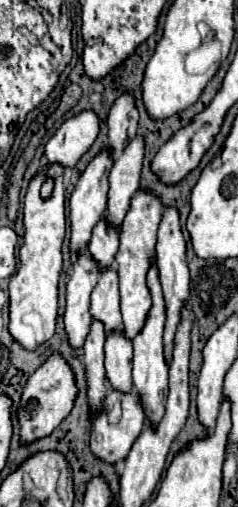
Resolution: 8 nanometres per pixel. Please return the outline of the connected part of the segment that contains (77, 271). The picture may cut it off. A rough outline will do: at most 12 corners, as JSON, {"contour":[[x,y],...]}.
{"contour":[[90,252],[74,258],[64,324],[74,348],[90,328],[90,294],[100,266]]}

